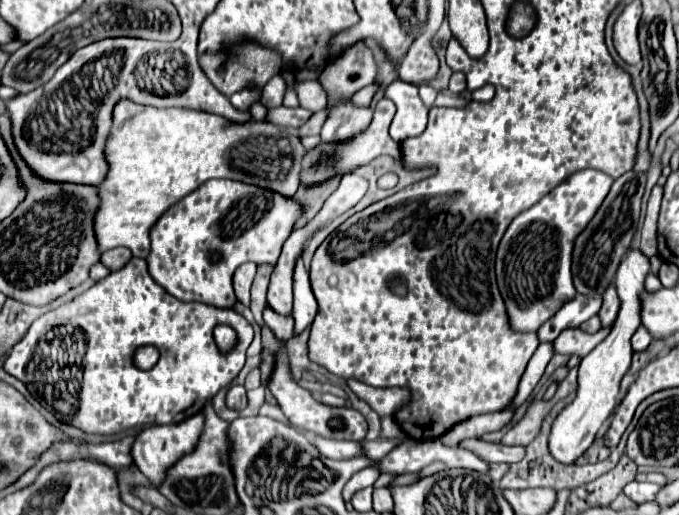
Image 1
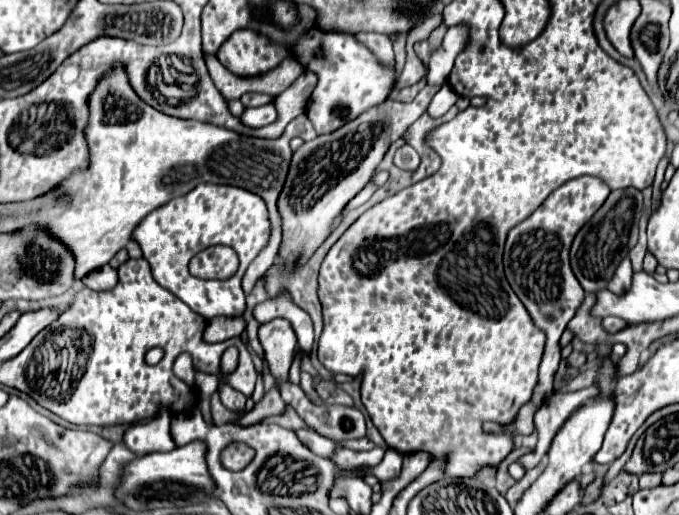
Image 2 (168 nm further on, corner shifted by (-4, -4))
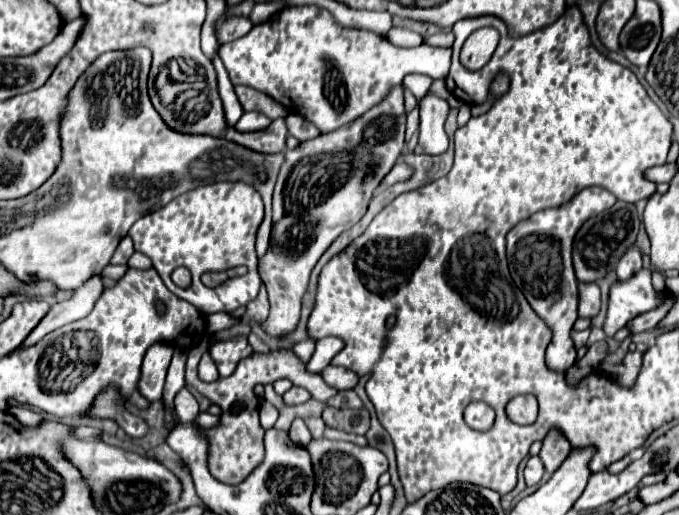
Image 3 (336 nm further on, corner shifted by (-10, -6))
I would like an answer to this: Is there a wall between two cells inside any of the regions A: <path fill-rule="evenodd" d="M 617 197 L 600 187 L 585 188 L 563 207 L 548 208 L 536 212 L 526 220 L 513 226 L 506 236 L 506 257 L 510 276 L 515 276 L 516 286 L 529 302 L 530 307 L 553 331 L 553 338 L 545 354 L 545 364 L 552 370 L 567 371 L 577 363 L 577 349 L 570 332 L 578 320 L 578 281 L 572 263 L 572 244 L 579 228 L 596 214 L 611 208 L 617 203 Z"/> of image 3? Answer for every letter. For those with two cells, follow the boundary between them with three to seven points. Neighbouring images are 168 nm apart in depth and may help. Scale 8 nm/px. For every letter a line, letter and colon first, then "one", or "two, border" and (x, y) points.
A: one

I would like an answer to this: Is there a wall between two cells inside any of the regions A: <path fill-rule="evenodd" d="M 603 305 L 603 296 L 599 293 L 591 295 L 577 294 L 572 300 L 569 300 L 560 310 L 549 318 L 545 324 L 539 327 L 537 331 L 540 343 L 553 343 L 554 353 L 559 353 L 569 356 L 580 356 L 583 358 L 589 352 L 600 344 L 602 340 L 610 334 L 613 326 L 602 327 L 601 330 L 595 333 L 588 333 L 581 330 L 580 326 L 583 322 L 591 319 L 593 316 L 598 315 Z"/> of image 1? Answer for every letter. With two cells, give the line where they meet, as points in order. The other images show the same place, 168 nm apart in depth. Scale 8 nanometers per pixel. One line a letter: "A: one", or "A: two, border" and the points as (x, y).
A: two, border (579, 327), (567, 327), (552, 342)

